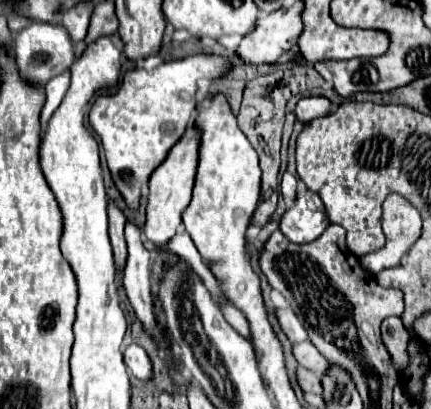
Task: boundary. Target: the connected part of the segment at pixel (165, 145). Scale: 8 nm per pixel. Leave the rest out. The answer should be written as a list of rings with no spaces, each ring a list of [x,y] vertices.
[[[189,55],[185,59],[167,61],[159,67],[155,67],[153,71],[133,69],[133,71],[125,73],[119,89],[115,89],[113,93],[105,93],[105,95],[95,99],[91,113],[89,113],[89,123],[103,143],[103,151],[105,151],[105,157],[107,157],[107,165],[109,165],[113,183],[119,189],[119,193],[123,195],[129,209],[139,207],[143,189],[147,187],[151,173],[167,159],[167,153],[171,151],[171,147],[183,137],[187,123],[193,117],[199,81],[201,79],[207,79],[207,81],[221,79],[231,69],[233,67],[231,67],[231,61],[227,57],[221,57],[221,55]]]

